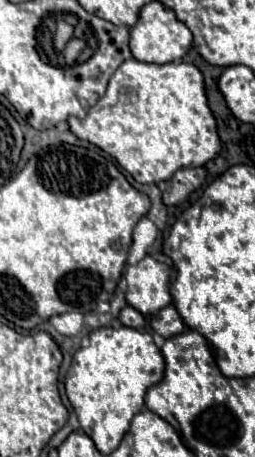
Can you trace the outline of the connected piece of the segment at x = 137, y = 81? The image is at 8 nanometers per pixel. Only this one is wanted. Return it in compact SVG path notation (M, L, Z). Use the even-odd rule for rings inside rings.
M124 61L112 75L106 95L84 119L70 117L70 131L112 155L138 183L168 181L180 167L202 167L220 153L216 117L208 107L204 75L184 61L164 65Z

